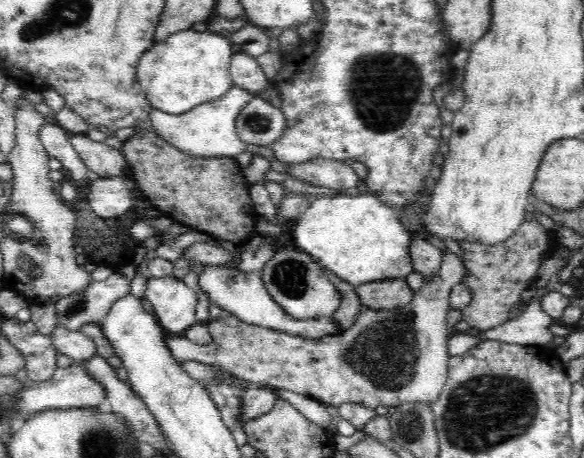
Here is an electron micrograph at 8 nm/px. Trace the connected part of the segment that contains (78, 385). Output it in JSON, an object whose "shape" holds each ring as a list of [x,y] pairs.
{"shape":[[[72,364],[66,368],[57,367],[54,375],[46,381],[25,383],[26,388],[22,391],[22,397],[18,399],[18,411],[24,417],[31,416],[36,412],[48,409],[95,409],[106,398],[104,386],[96,378],[92,378],[86,368]]]}

